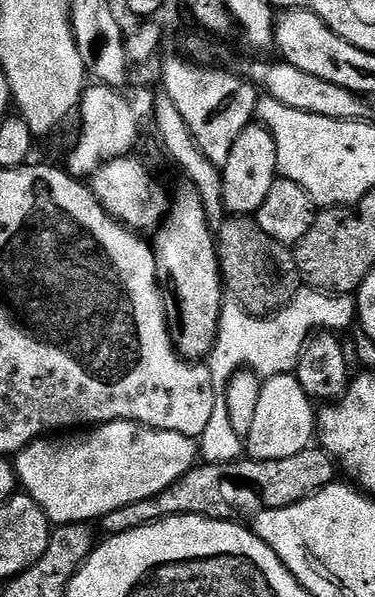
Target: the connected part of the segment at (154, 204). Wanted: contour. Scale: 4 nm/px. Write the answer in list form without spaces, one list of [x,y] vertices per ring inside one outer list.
[[[136,155],[127,157],[116,157],[107,164],[102,165],[97,173],[92,174],[90,178],[90,188],[92,194],[100,200],[100,206],[113,217],[113,220],[123,223],[127,228],[133,231],[142,231],[140,229],[149,229],[155,231],[160,228],[163,220],[168,215],[170,208],[170,193],[164,190],[164,185],[136,158]]]

